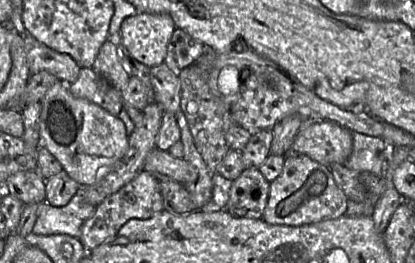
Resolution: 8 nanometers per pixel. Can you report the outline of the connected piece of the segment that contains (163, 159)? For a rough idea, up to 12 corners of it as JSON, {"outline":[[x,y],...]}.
{"outline":[[155,148],[144,171],[159,181],[195,183],[197,171],[183,158]]}

